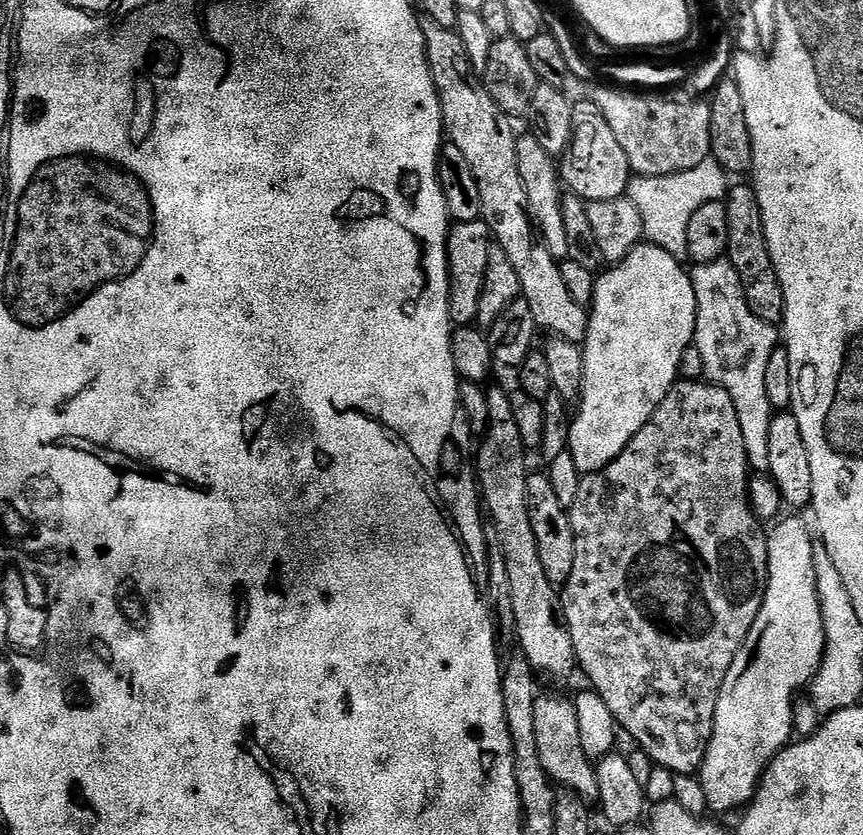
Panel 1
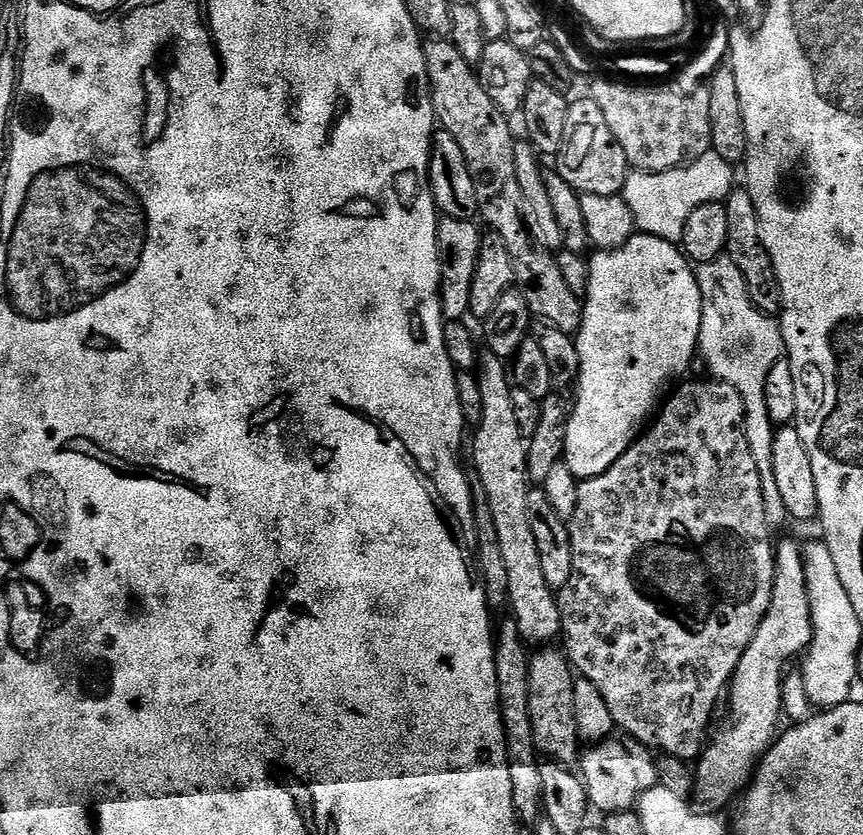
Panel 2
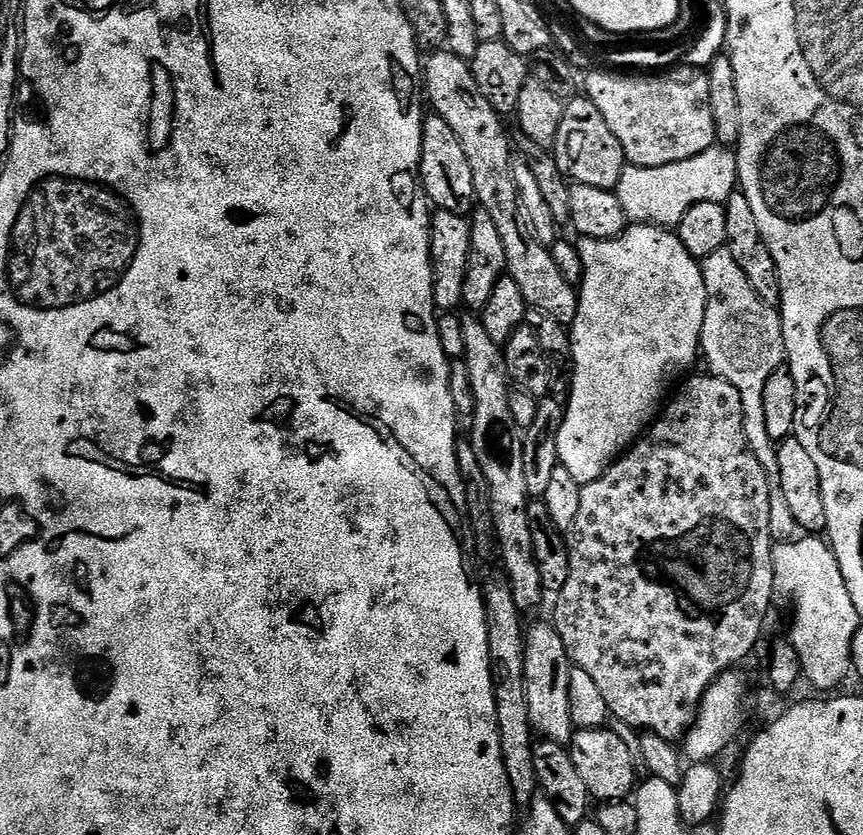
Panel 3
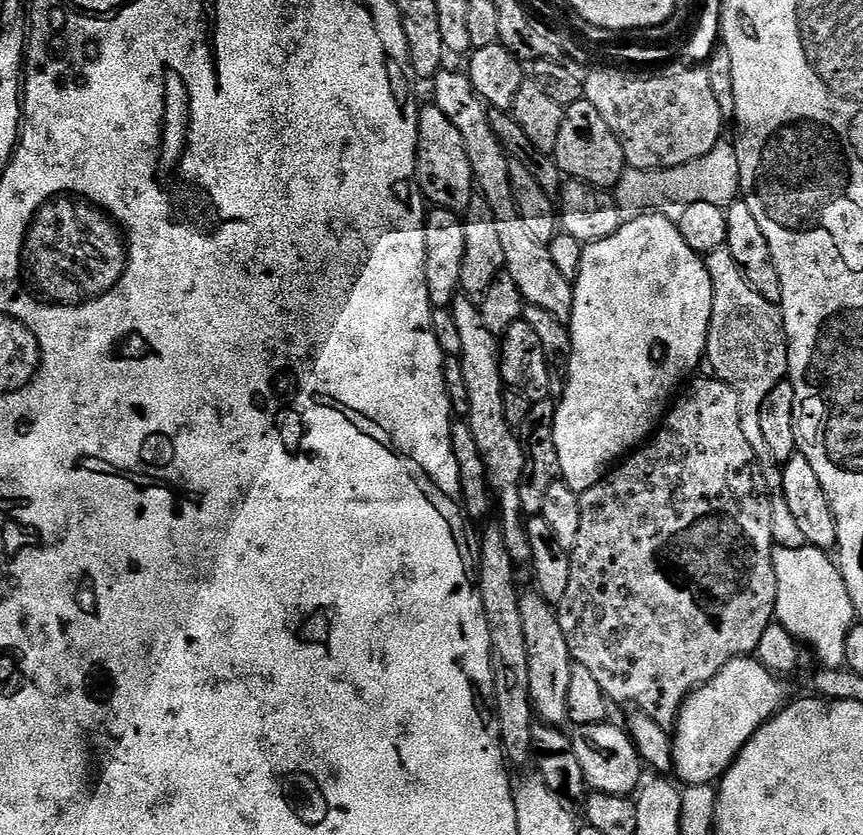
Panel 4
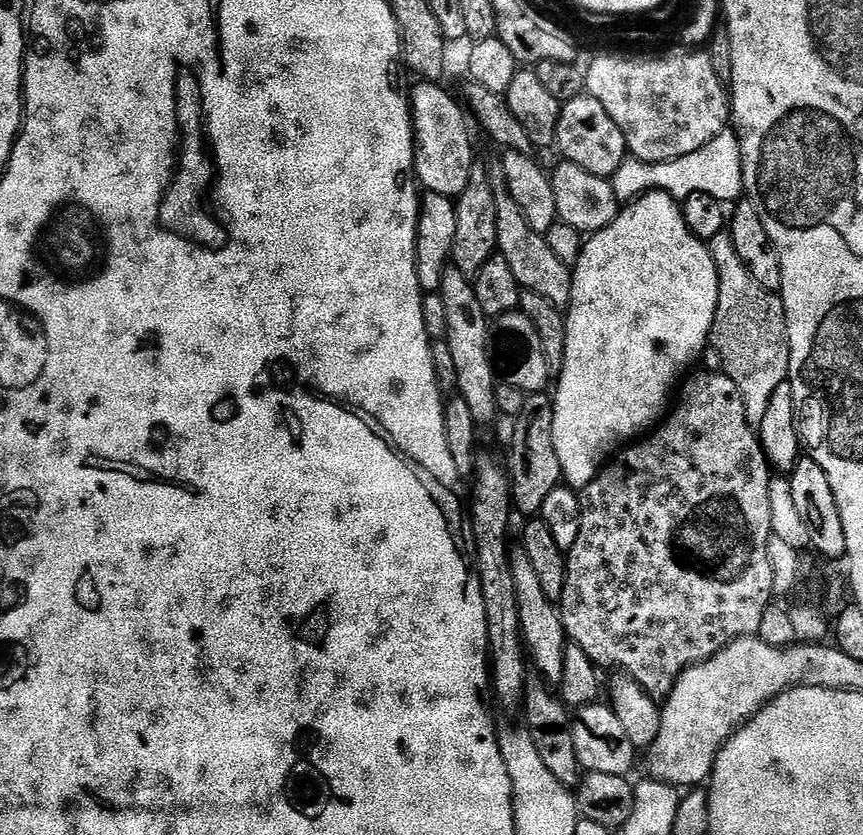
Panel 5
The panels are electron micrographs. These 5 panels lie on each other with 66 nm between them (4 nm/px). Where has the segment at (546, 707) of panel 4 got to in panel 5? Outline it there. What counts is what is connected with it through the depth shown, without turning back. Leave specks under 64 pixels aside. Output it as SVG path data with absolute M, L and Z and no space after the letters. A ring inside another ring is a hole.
M523 546L511 549L512 573L514 574L514 594L518 594L518 618L520 629L524 635L524 646L530 657L530 664L538 671L539 679L549 685L559 685L562 678L562 662L564 661L564 649L566 637L564 627L560 621L560 613L557 605L542 594L542 586L538 583L538 574L534 574L534 566L530 566L530 554L526 554Z

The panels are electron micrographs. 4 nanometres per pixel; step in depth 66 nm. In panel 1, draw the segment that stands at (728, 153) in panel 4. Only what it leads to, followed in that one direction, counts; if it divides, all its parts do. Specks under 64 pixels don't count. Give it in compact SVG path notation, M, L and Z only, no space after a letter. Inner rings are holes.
M706 159L694 170L686 170L678 174L665 176L633 175L628 184L627 198L638 206L638 214L642 214L644 240L649 244L666 250L666 254L674 254L677 258L687 257L686 229L690 227L690 218L698 211L698 206L706 202L718 202L728 195L730 187L729 173L714 159Z

